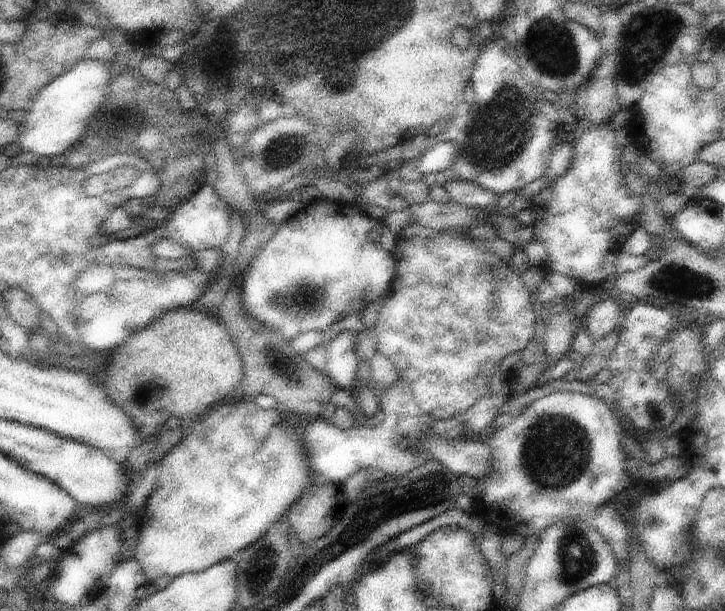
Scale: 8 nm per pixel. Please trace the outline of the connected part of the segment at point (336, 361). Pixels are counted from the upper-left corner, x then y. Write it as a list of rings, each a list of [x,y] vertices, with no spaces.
[[[350,330],[339,332],[327,346],[328,372],[333,384],[344,391],[355,391],[357,383],[357,367],[359,364],[356,346],[357,333]]]

